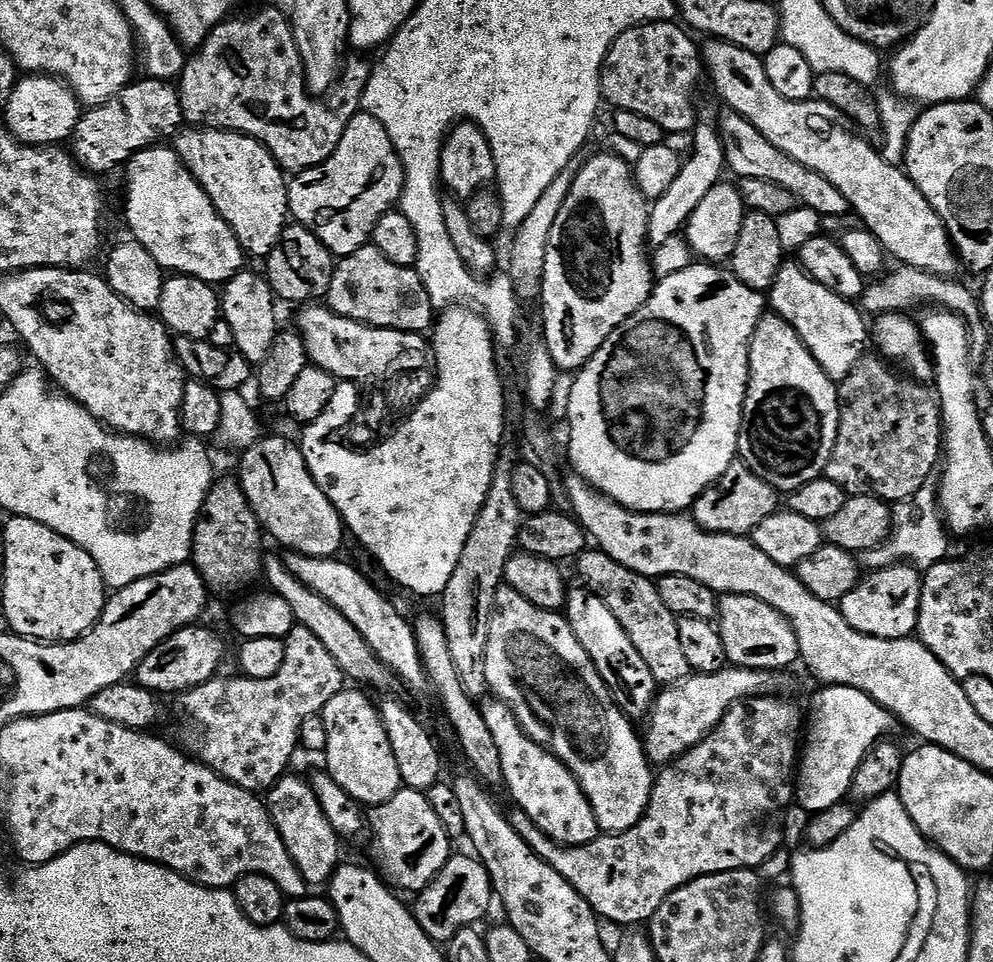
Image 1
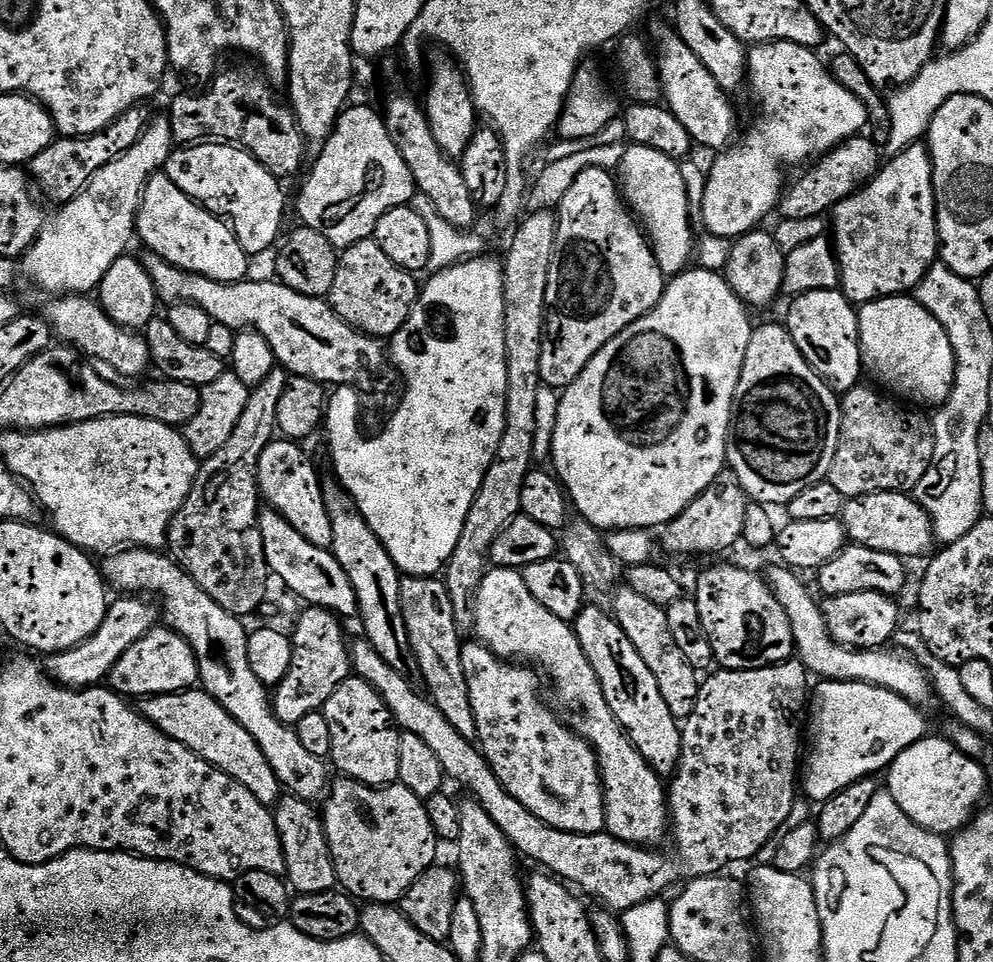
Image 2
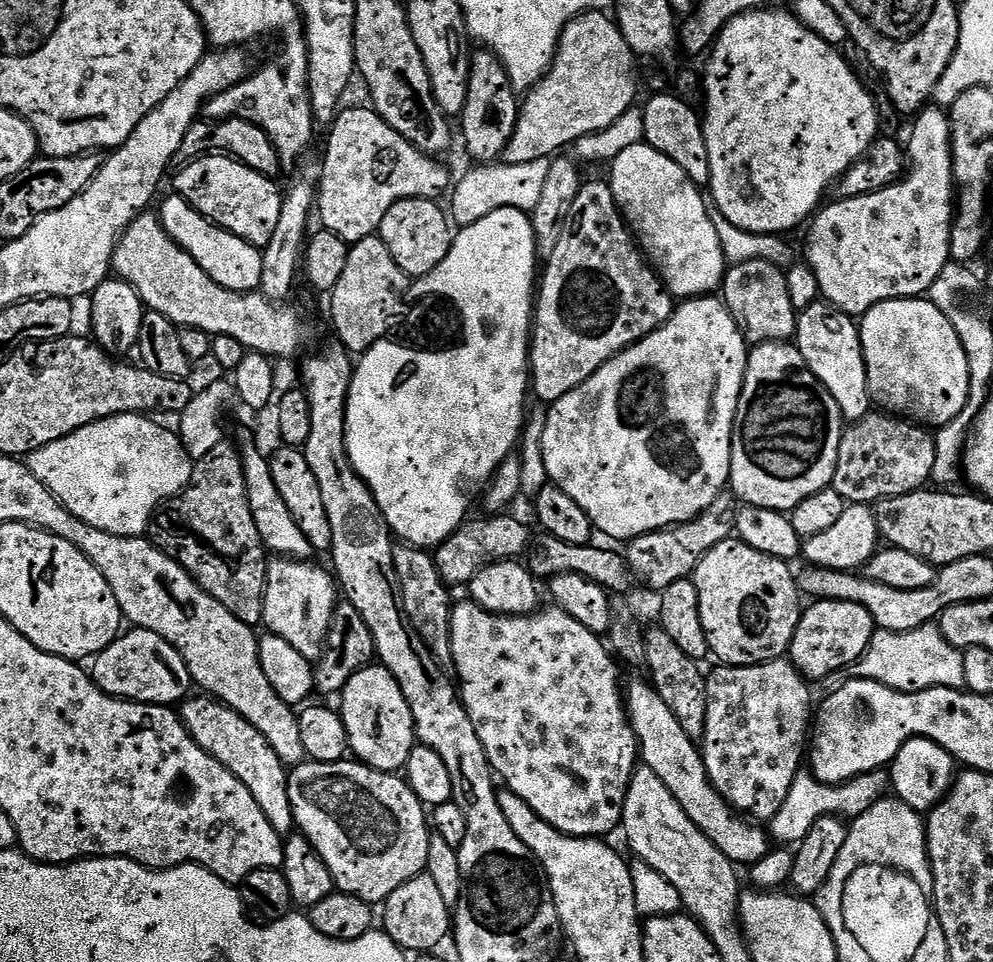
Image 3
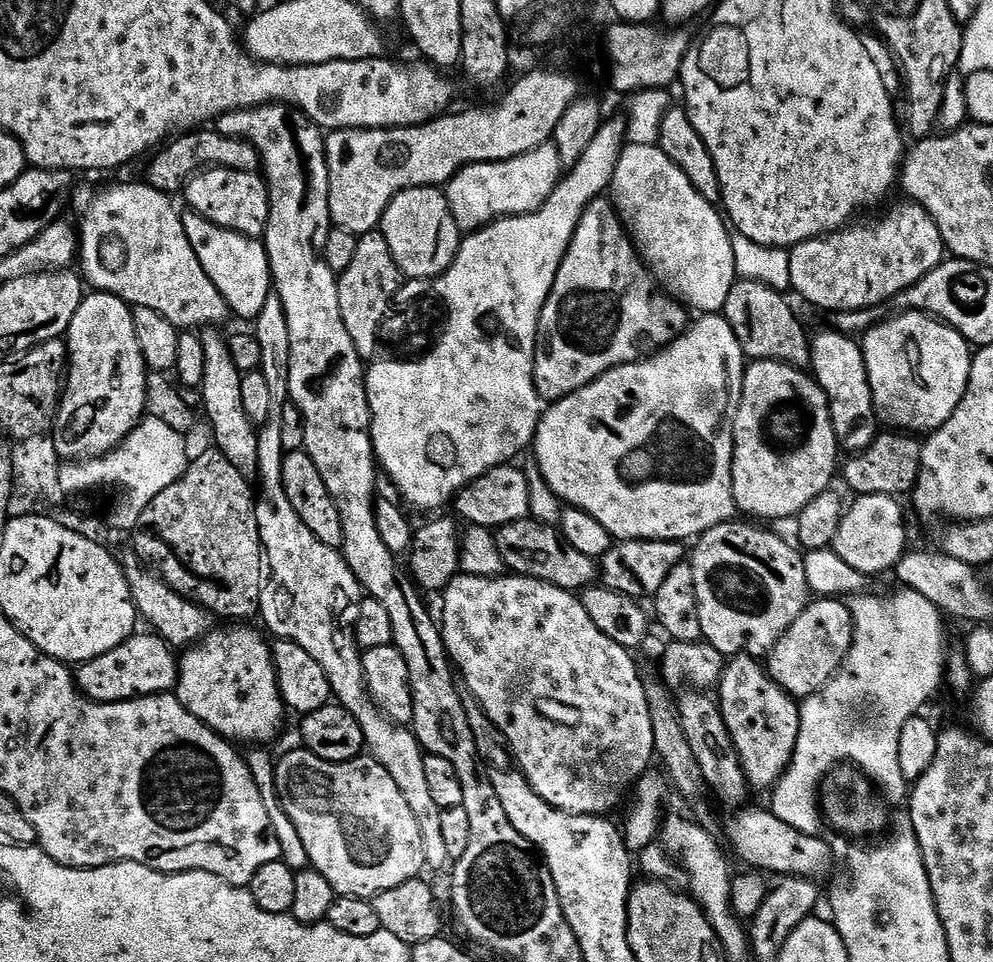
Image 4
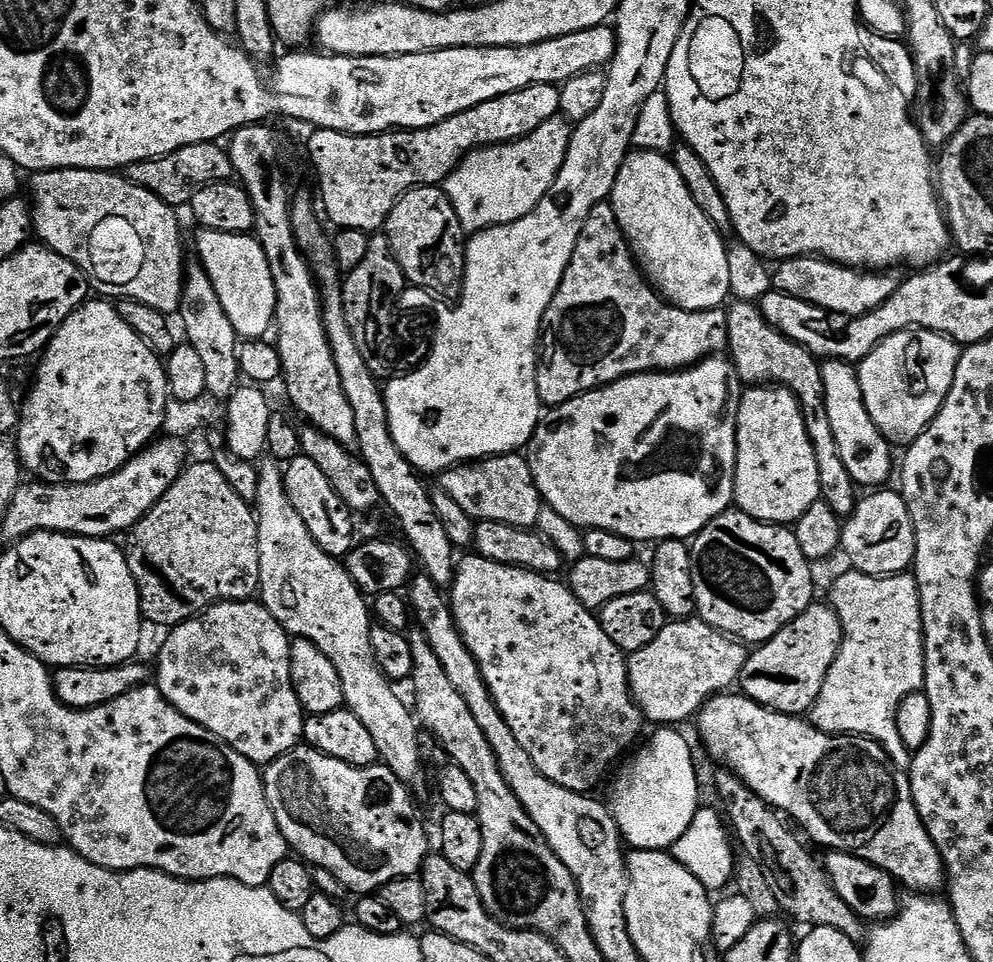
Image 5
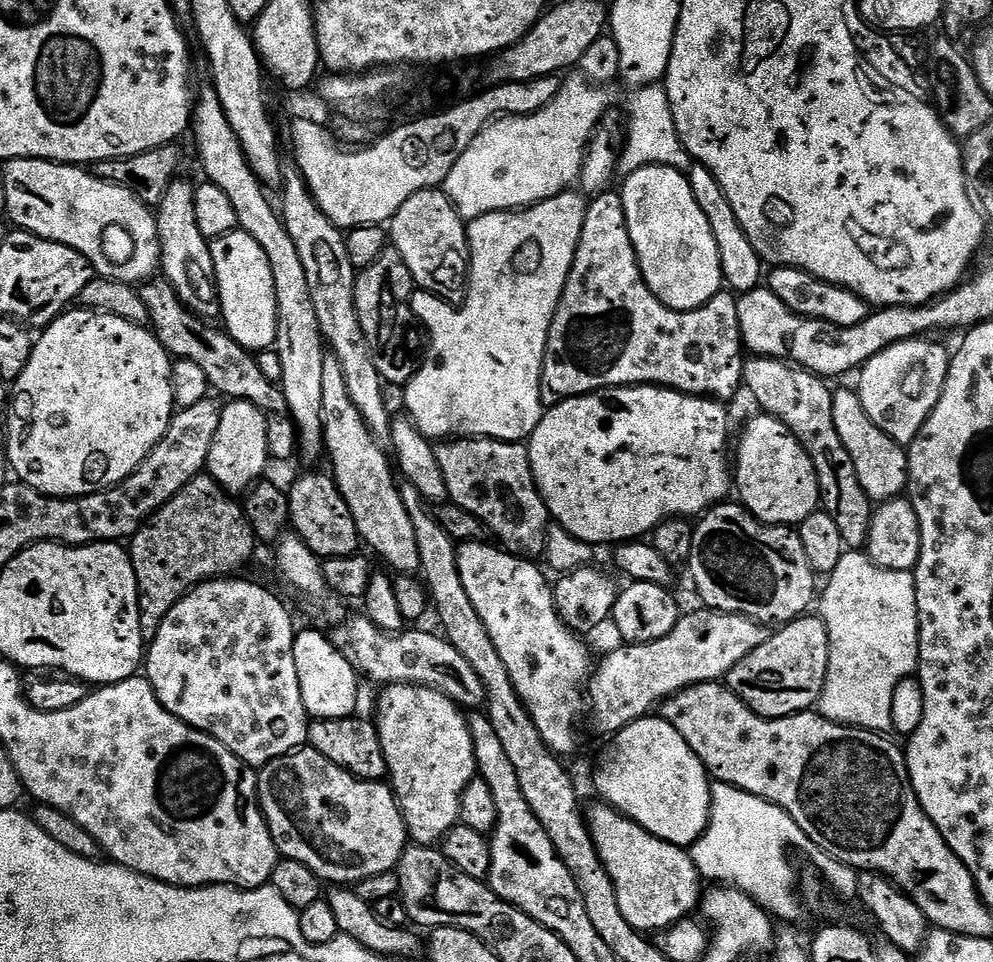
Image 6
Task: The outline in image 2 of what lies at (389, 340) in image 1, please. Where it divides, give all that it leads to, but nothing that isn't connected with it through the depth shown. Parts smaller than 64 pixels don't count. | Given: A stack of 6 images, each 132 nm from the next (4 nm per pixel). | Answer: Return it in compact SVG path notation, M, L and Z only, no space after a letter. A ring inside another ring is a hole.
M153 254L143 257L144 269L156 287L156 295L165 305L197 304L210 314L214 324L237 330L251 330L262 334L274 350L276 362L285 372L314 378L325 386L343 386L361 392L367 380L380 380L380 384L394 379L394 368L389 353L379 339L351 328L328 303L318 296L298 294L290 286L272 280L245 278L236 284L227 284L194 274L166 262Z

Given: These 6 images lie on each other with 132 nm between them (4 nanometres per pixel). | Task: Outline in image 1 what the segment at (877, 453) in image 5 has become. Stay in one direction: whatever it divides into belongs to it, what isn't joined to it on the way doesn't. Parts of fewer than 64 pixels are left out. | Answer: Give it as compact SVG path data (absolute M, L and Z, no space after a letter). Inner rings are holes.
M785 263L774 278L770 289L771 311L783 318L802 338L806 350L814 354L818 366L834 381L848 377L850 370L865 355L870 344L870 324L864 312L851 300L843 300L834 290L826 290L822 282L810 278L799 263Z

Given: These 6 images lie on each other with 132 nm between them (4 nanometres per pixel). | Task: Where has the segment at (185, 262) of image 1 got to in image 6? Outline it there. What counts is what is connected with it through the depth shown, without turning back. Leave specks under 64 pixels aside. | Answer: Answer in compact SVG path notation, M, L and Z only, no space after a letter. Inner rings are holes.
M239 230L220 236L211 241L211 245L216 281L220 291L220 310L225 324L223 327L228 335L234 338L234 342L238 342L253 354L271 349L276 343L278 330L278 302L274 294L274 274L270 274L270 262L266 258L266 250L262 250L262 246L258 246L258 242L250 238L250 234Z

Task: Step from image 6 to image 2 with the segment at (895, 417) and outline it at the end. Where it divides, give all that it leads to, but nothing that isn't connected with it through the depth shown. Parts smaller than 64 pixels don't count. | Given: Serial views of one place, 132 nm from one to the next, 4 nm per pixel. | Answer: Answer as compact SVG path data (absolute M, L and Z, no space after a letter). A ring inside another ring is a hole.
M908 294L870 302L859 309L858 315L863 371L867 375L869 372L881 389L901 401L916 406L929 404L932 410L944 405L955 382L955 354L938 318Z

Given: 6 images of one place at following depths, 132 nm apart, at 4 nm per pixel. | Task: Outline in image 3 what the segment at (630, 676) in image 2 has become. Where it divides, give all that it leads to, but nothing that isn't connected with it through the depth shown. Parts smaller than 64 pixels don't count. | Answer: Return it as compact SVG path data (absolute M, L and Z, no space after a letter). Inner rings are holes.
M647 679L632 680L629 684L627 681L626 707L628 721L631 722L636 742L640 745L639 759L643 767L654 770L654 774L662 778L666 790L670 790L678 806L686 810L686 818L697 824L702 834L706 834L706 838L710 838L710 842L714 842L714 846L718 846L718 850L722 850L722 854L726 854L726 858L733 864L751 866L766 858L770 850L769 833L759 823L734 814L732 805L722 798L722 794L718 794L708 777L697 741L691 740L686 730L678 726L678 718L674 718L670 706L662 702L662 698Z

